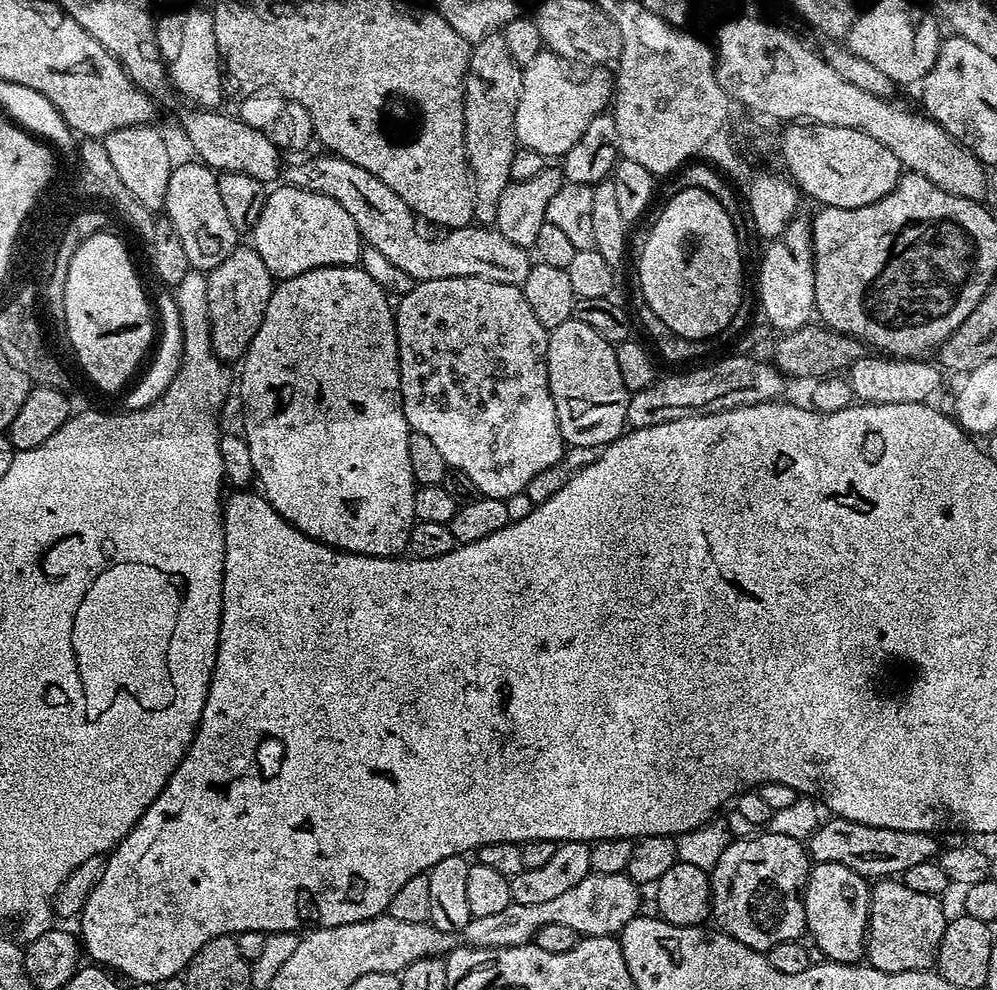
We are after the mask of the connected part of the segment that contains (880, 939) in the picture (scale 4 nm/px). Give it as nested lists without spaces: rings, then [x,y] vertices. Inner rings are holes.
[[[880,878],[871,885],[868,902],[868,939],[866,960],[869,965],[883,972],[922,972],[936,963],[936,952],[940,949],[942,934],[946,930],[949,917],[944,916],[941,901],[930,894],[918,894],[910,890],[900,878]]]

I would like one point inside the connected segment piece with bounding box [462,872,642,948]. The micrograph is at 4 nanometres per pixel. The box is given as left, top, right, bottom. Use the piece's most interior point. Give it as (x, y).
(601, 904)

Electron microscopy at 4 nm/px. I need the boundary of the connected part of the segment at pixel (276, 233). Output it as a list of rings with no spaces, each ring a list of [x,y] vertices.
[[[273,187],[265,195],[256,224],[250,229],[251,247],[256,249],[258,258],[266,262],[266,270],[270,270],[273,278],[289,280],[306,270],[335,264],[352,266],[359,261],[362,251],[360,231],[354,226],[354,218],[350,218],[334,198],[301,188],[279,187]]]

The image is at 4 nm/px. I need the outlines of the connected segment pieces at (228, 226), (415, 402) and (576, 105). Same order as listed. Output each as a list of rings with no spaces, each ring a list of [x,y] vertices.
[[[177,163],[170,174],[170,186],[166,186],[163,211],[178,238],[182,238],[182,250],[186,250],[189,265],[196,270],[210,270],[218,266],[218,262],[222,262],[238,246],[238,233],[222,206],[216,178],[217,173],[206,164]]]
[[[485,277],[470,278],[425,278],[409,292],[399,297],[400,305],[394,308],[396,318],[396,341],[400,355],[400,404],[404,407],[404,417],[411,431],[426,434],[435,448],[446,458],[449,469],[453,473],[465,476],[472,483],[479,495],[507,500],[514,494],[525,491],[527,483],[536,474],[547,467],[552,467],[563,458],[566,445],[560,427],[558,414],[554,410],[554,398],[548,385],[548,337],[549,329],[534,318],[534,310],[530,310],[530,302],[526,302],[523,287],[515,284],[503,284],[490,281]]]
[[[542,50],[522,68],[522,90],[516,111],[516,139],[530,150],[538,150],[545,158],[563,157],[582,138],[582,130],[609,107],[614,96],[614,84],[604,76],[589,80],[571,80],[564,73],[565,65],[555,52]]]

